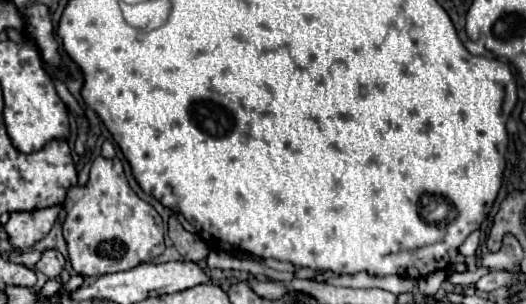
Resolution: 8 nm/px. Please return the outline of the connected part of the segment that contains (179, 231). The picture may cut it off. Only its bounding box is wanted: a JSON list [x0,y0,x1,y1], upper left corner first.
[168,216,210,262]

